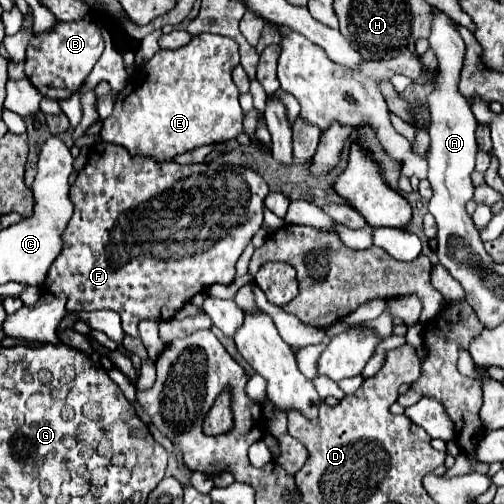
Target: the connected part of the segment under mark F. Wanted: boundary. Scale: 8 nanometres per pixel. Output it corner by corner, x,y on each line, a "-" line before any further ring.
99,142
99,144
91,146
87,164
79,172
77,180
71,186
71,202
75,204
75,212
73,212
73,216
71,216
71,220
69,220
65,232
63,232
65,246
63,246
57,262
53,262
51,272
49,272
43,288
53,290
55,294
65,292
69,296
69,302
67,302
69,312
91,312
91,310
115,310
115,312
119,312
125,334
135,338
137,336
137,324
143,318
169,320
185,304
185,300
189,302
197,292
207,290
215,282
219,282
219,284
231,284
233,282
237,258
241,256
241,252
245,250
245,246
253,238
253,234
263,226
263,208
265,208
263,200
265,200
267,194
269,194
267,182
255,170
249,170
245,166
215,164
215,162
181,166
173,160
157,162
151,156
131,156
121,146
115,146
115,144
109,144
109,142

